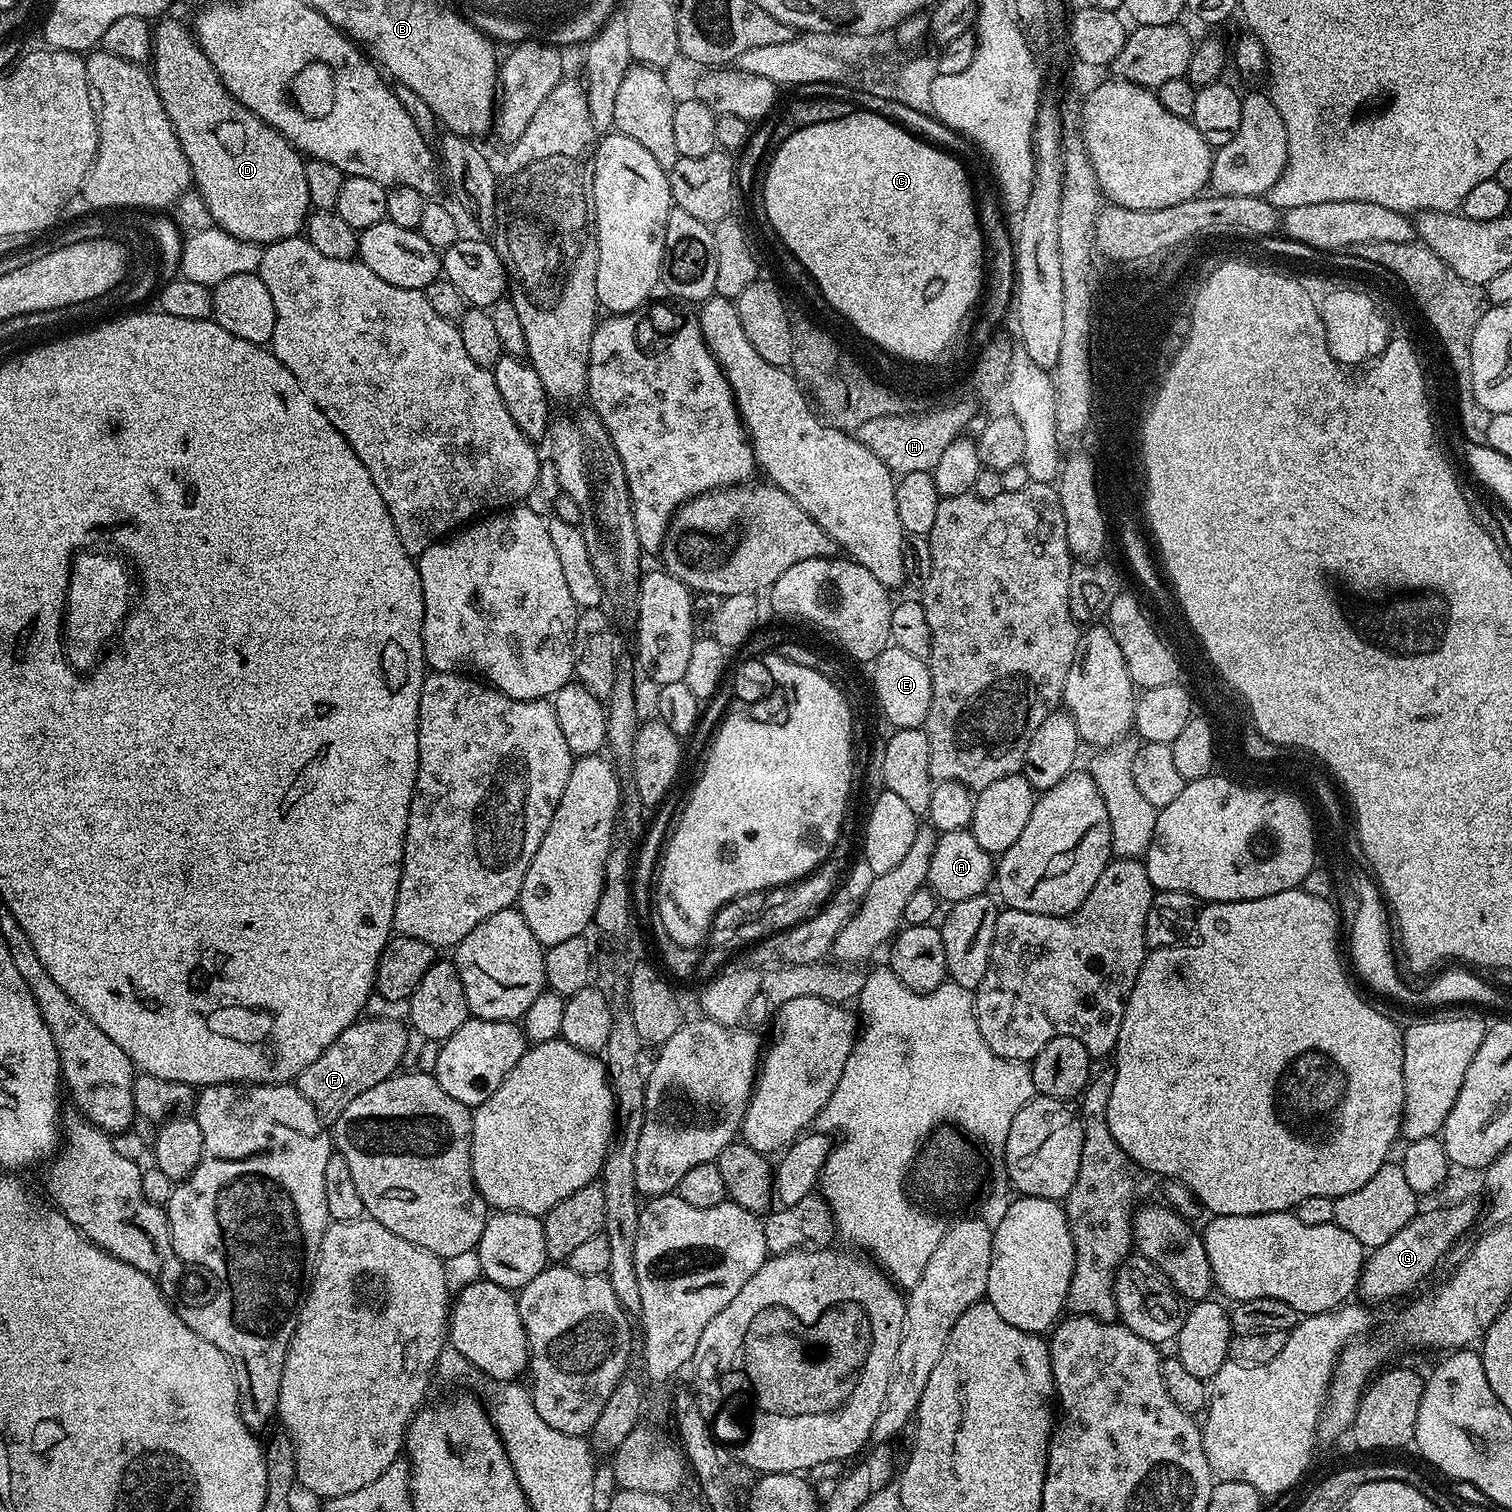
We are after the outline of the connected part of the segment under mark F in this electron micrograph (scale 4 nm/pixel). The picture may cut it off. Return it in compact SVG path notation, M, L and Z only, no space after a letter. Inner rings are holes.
M361 1018L352 1024L302 1074L297 1076L294 1083L296 1088L318 1110L318 1114L325 1121L334 1122L370 1086L378 1086L386 1078L397 1075L401 1067L400 1059L404 1056L404 1051L408 1048L408 1032L399 1019L375 1019ZM408 1031L408 1032L407 1032ZM397 1067L397 1068L396 1068Z

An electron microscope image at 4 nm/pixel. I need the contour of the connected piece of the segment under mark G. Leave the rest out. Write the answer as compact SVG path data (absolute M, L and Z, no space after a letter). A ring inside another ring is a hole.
M1468 1199L1449 1203L1446 1208L1417 1211L1415 1218L1406 1222L1406 1226L1402 1226L1402 1230L1398 1230L1390 1242L1367 1253L1364 1269L1360 1272L1359 1299L1364 1302L1392 1300L1395 1296L1414 1291L1435 1270L1436 1263L1471 1230L1476 1215L1482 1212L1481 1205L1479 1208L1476 1203L1475 1199Z

